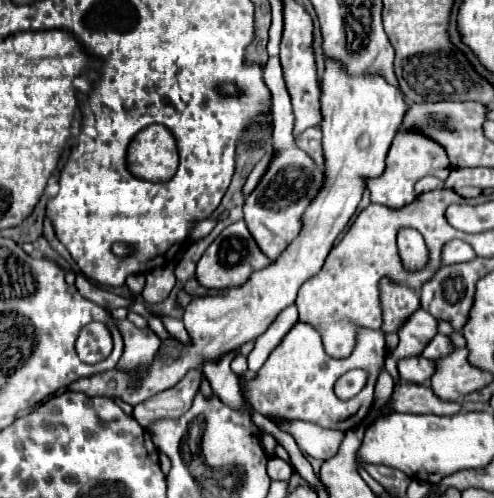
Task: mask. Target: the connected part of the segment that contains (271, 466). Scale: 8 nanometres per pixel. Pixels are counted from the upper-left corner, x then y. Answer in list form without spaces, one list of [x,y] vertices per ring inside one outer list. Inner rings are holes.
[[[272,458],[268,462],[268,476],[272,480],[282,480],[282,482],[288,482],[290,476],[292,476],[292,466],[280,458]]]

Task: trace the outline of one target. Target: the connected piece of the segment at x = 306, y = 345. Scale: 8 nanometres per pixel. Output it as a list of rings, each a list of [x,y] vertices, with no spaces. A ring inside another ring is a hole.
[[[298,320],[292,330],[282,338],[282,342],[270,352],[264,366],[256,372],[256,378],[248,380],[242,388],[242,394],[248,396],[248,402],[262,412],[264,416],[272,420],[306,420],[314,422],[322,428],[336,428],[336,430],[352,430],[356,428],[370,412],[374,402],[374,386],[378,380],[378,374],[384,366],[384,358],[388,354],[384,332],[380,330],[364,330],[360,334],[360,342],[356,344],[352,356],[344,360],[336,360],[324,352],[320,332],[308,324]],[[362,368],[370,372],[366,388],[350,398],[350,400],[338,400],[334,394],[334,382],[348,370]]]

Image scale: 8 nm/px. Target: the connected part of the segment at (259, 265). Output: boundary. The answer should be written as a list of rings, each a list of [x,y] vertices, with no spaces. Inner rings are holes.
[[[236,222],[236,224],[230,224],[226,230],[222,230],[222,234],[202,254],[202,258],[198,260],[198,266],[196,266],[196,280],[204,288],[216,288],[216,290],[234,288],[234,286],[242,286],[250,278],[252,272],[262,270],[270,264],[272,264],[270,258],[260,252],[258,244],[254,242],[252,234],[248,232],[246,224]]]

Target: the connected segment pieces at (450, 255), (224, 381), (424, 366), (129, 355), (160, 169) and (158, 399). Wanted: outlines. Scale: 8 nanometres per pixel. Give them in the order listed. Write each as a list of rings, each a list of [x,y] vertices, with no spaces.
[[[452,240],[448,248],[444,248],[444,264],[460,264],[460,262],[470,262],[474,260],[476,254],[468,244],[462,244],[460,240]]]
[[[226,354],[220,362],[212,362],[206,364],[202,368],[202,372],[206,374],[212,390],[216,392],[216,396],[228,406],[228,408],[244,408],[244,398],[240,394],[240,382],[234,376],[234,372],[230,370],[230,360],[234,358],[234,354]]]
[[[414,356],[414,358],[408,358],[408,360],[400,360],[398,370],[400,370],[402,380],[424,384],[424,382],[430,382],[430,378],[434,376],[436,362],[426,360],[422,356]]]
[[[116,320],[116,326],[126,344],[118,368],[136,372],[138,366],[148,366],[161,345],[158,334],[149,329],[137,328],[130,320]]]
[[[164,126],[144,128],[128,148],[128,170],[146,182],[168,182],[178,168],[176,140]]]
[[[198,370],[188,372],[188,376],[180,380],[180,384],[176,384],[174,388],[136,404],[134,418],[144,428],[150,428],[156,420],[162,420],[162,418],[180,418],[184,412],[190,410],[192,400],[200,390],[202,378],[204,374]]]

